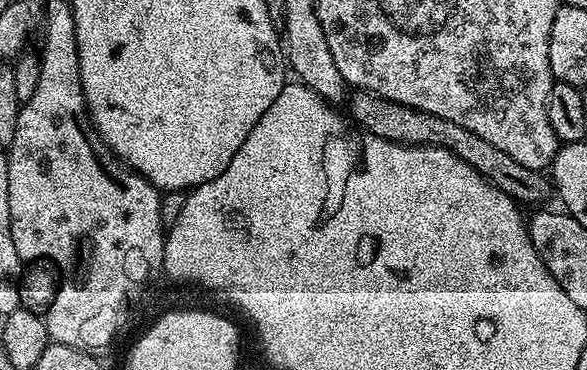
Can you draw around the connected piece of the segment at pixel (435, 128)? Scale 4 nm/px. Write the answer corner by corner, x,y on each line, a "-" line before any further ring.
361,90
349,93
349,104
349,119
361,131
371,132
376,134
376,138
384,138
388,142
397,144
431,144
433,148
448,150
464,162
468,162
468,166
472,166
472,170
476,170
476,174
483,176
489,184
496,186
521,205
542,206
547,203
545,200
552,196
551,181
542,172
532,170
528,166
520,166
520,162
515,162
509,154
504,154
504,150
484,142
484,138
472,134
472,130
464,130
464,126
456,126
456,122
448,122
448,118
436,118
436,114
428,114
424,110
397,104
380,98
375,93

